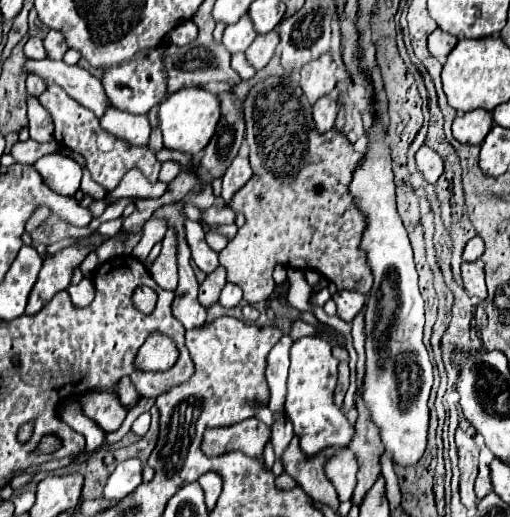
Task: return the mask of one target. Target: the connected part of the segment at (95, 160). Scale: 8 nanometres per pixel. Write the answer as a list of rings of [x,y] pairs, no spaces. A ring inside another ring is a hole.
[[[47,83],[45,91],[39,95],[39,101],[45,105],[45,109],[53,117],[55,139],[61,141],[63,145],[75,149],[77,153],[81,153],[87,159],[87,169],[89,169],[91,179],[95,183],[99,183],[107,191],[113,191],[119,185],[121,177],[129,169],[133,169],[133,167],[139,167],[149,181],[157,181],[161,163],[157,161],[157,157],[153,157],[153,153],[149,151],[149,147],[137,147],[137,145],[127,143],[125,139],[117,139],[117,137],[109,135],[99,125],[99,119],[93,117],[93,113],[89,113],[89,109],[85,109],[83,105],[77,105],[77,101],[73,97],[69,97],[59,85]]]

